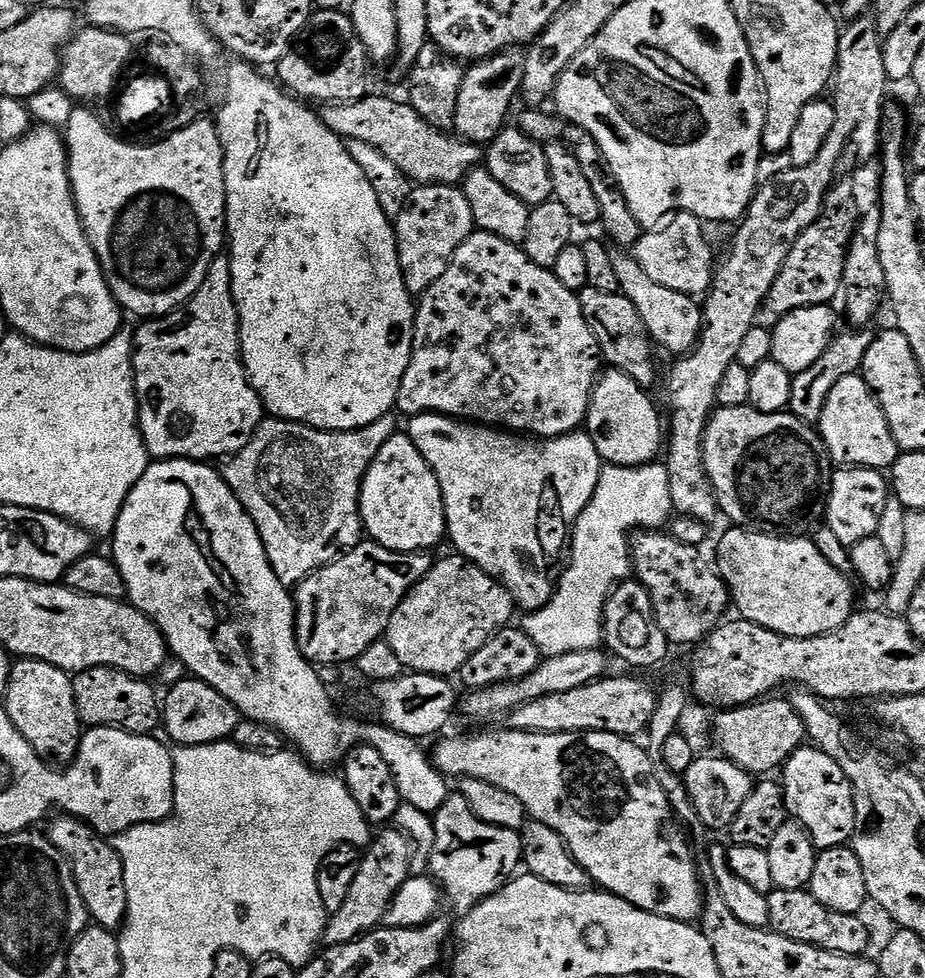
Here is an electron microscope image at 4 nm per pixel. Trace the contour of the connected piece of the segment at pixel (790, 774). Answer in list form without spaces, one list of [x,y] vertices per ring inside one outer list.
[[[801,746],[784,763],[782,775],[789,817],[808,831],[812,845],[818,850],[845,847],[856,829],[856,811],[850,778],[846,778],[842,766],[820,748]]]

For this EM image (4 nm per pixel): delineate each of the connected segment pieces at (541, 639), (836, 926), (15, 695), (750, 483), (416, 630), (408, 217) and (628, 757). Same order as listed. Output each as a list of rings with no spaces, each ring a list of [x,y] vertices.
[[[663,463],[642,464],[637,468],[617,464],[601,467],[592,501],[586,506],[586,510],[582,510],[582,514],[576,519],[576,527],[572,529],[570,559],[560,573],[556,591],[552,593],[548,604],[523,617],[524,633],[528,635],[530,642],[534,642],[534,646],[538,646],[541,657],[561,656],[574,650],[601,647],[604,638],[604,607],[608,597],[616,589],[616,585],[623,584],[634,572],[630,555],[630,534],[637,530],[663,529],[669,523],[673,512],[670,478]]]
[[[777,888],[767,893],[767,898],[768,905],[770,906],[768,928],[773,932],[777,932],[779,936],[785,936],[799,944],[809,944],[827,952],[837,952],[843,956],[864,956],[869,951],[866,927],[862,926],[862,922],[859,921],[857,915],[838,914],[834,910],[830,910],[826,906],[822,906],[822,902],[818,902],[818,898],[814,898],[811,892],[803,888],[798,890],[782,890]]]
[[[20,658],[12,665],[10,686],[2,697],[2,711],[46,761],[67,766],[75,760],[82,739],[82,725],[74,698],[73,677],[50,662]]]
[[[751,406],[717,407],[716,411],[708,417],[701,456],[704,459],[704,470],[708,475],[708,481],[711,482],[712,489],[716,492],[716,502],[719,511],[726,519],[732,520],[728,522],[731,522],[735,527],[746,528],[750,532],[768,532],[772,536],[800,536],[807,533],[813,526],[819,525],[825,519],[828,507],[828,485],[830,483],[828,448],[825,446],[824,439],[821,438],[819,431],[813,425],[807,424],[802,418],[793,416],[791,412],[785,410],[774,414],[766,414]]]
[[[451,554],[445,560],[437,559],[429,572],[422,577],[413,588],[409,588],[407,594],[402,598],[402,602],[394,610],[394,614],[388,623],[388,631],[386,639],[390,646],[394,646],[394,654],[398,654],[398,658],[402,658],[405,669],[412,672],[425,672],[427,676],[451,677],[453,674],[459,673],[462,662],[466,662],[466,658],[470,658],[470,654],[474,654],[474,650],[482,650],[482,646],[486,646],[486,642],[502,627],[509,623],[508,620],[514,613],[514,605],[512,603],[512,595],[504,589],[500,583],[494,578],[490,578],[490,574],[486,574],[477,564],[470,562],[459,554]]]
[[[422,184],[411,189],[405,206],[394,220],[394,227],[398,262],[402,278],[406,282],[406,290],[413,298],[419,298],[426,289],[434,286],[434,282],[438,282],[438,278],[442,278],[442,274],[446,274],[446,266],[450,266],[458,246],[462,246],[462,242],[466,242],[466,238],[472,235],[474,214],[470,214],[470,202],[466,202],[463,187],[454,184]]]
[[[517,728],[503,731],[441,739],[436,753],[431,753],[431,760],[436,769],[449,778],[478,778],[490,782],[490,786],[498,786],[498,790],[506,790],[506,794],[514,794],[531,819],[550,826],[550,830],[563,838],[569,854],[579,862],[593,885],[655,916],[699,921],[702,885],[697,861],[692,861],[692,852],[688,849],[689,837],[672,813],[670,802],[666,802],[647,751],[641,745],[639,748],[635,739],[613,732],[546,734],[520,732]]]

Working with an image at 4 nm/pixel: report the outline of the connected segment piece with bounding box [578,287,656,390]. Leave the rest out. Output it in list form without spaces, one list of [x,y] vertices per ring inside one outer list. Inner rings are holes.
[[[589,287],[583,288],[578,295],[582,314],[598,342],[601,357],[607,363],[609,360],[612,363],[609,365],[615,371],[626,374],[634,382],[638,382],[641,388],[651,389],[651,384],[656,380],[656,360],[652,357],[654,345],[634,302],[630,302],[630,298],[626,298],[620,292],[603,292]]]

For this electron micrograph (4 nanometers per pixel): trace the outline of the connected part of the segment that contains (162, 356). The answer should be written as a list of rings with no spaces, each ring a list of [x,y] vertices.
[[[227,255],[217,256],[216,261],[210,266],[202,286],[188,300],[182,308],[168,312],[165,316],[148,318],[143,321],[140,329],[135,329],[132,337],[132,379],[136,382],[136,407],[140,418],[140,433],[144,444],[148,448],[149,457],[156,460],[216,460],[219,456],[231,458],[243,450],[252,441],[252,435],[265,419],[266,413],[260,395],[252,389],[248,380],[248,371],[244,368],[244,359],[240,357],[240,316],[236,313],[236,303],[232,297],[232,261]]]

